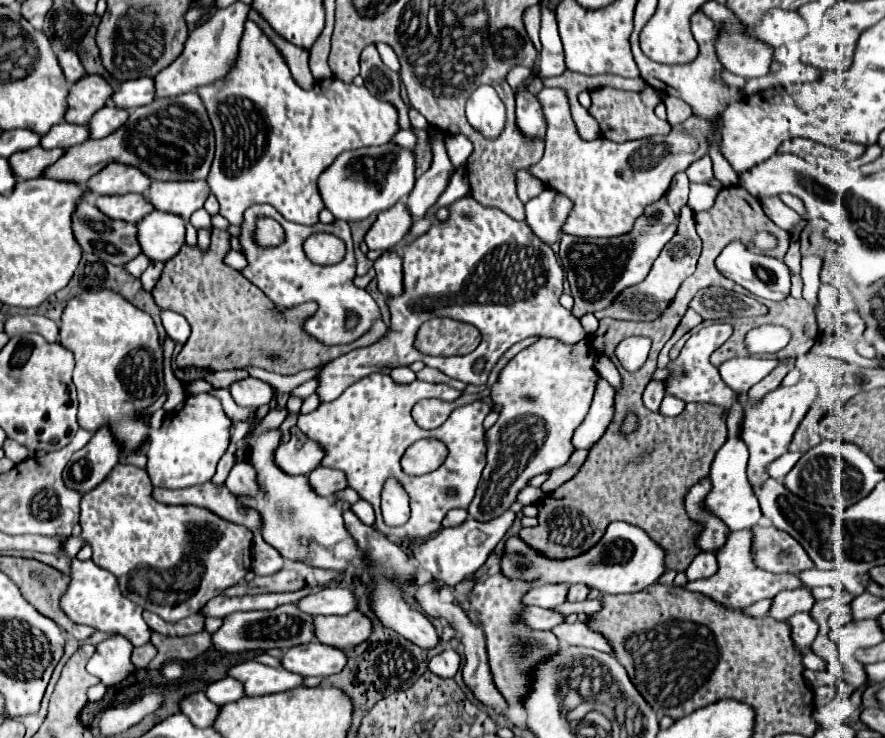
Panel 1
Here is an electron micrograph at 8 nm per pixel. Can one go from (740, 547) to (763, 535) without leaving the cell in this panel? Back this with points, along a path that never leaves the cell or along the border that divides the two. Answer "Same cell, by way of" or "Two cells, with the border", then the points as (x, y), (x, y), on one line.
Two cells, with the border (750, 529), (752, 531), (751, 553), (754, 564), (756, 564), (756, 566), (759, 566), (762, 570), (767, 570), (771, 573), (794, 574)

